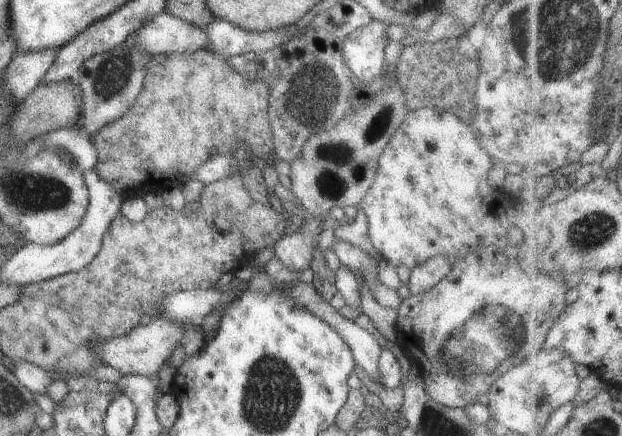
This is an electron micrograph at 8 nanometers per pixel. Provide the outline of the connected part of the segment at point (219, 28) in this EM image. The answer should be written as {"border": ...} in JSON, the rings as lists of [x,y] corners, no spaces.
{"border":[[[214,19],[203,28],[207,36],[206,50],[216,53],[221,59],[247,52],[267,51],[292,37],[286,30],[293,24],[256,32],[244,30],[227,20]]]}

